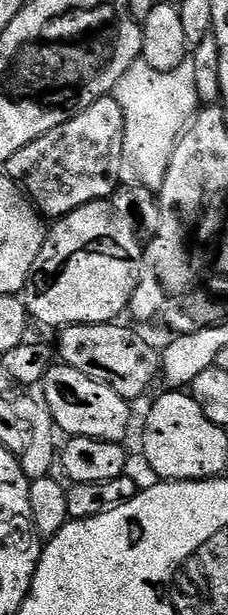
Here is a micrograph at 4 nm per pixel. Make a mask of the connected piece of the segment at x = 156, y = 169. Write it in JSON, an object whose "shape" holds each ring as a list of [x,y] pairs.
{"shape":[[[186,60],[170,72],[158,72],[158,68],[150,68],[146,61],[135,62],[122,72],[114,97],[118,108],[122,108],[122,116],[126,116],[121,183],[159,191],[162,180],[166,180],[166,168],[170,168],[170,156],[174,156],[178,140],[202,106],[196,66],[192,60]]]}

